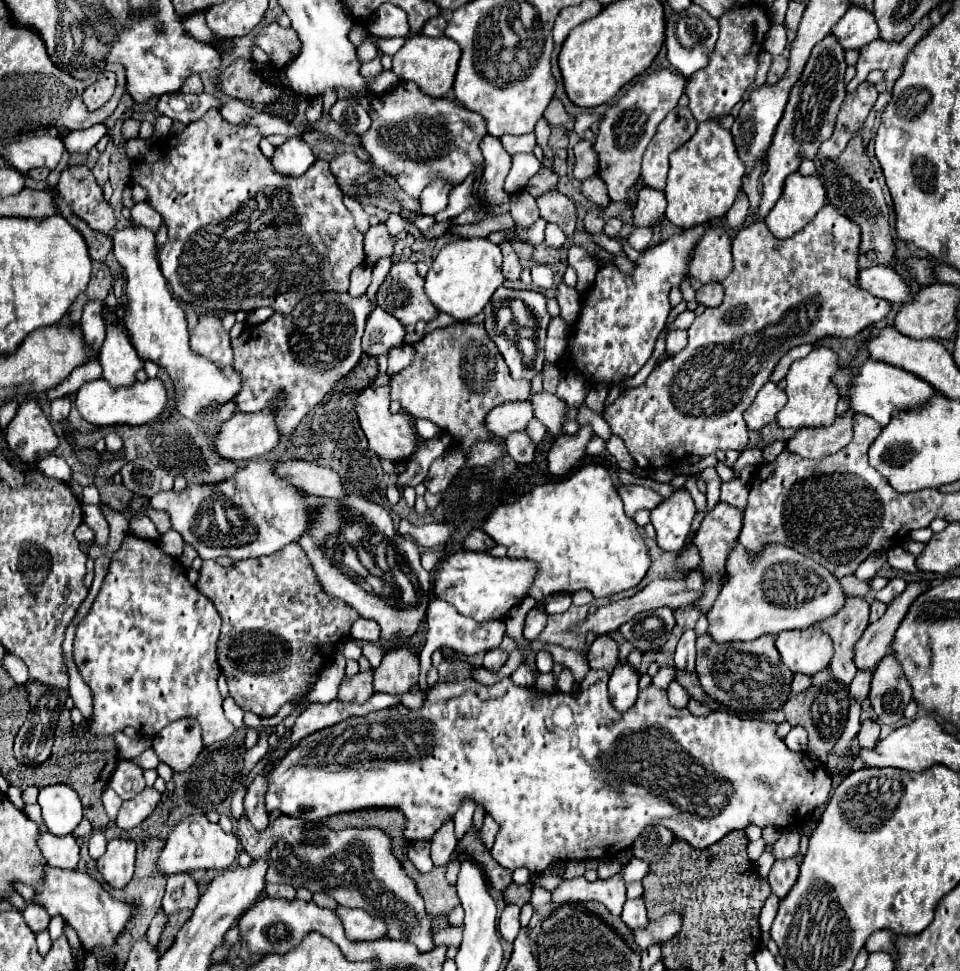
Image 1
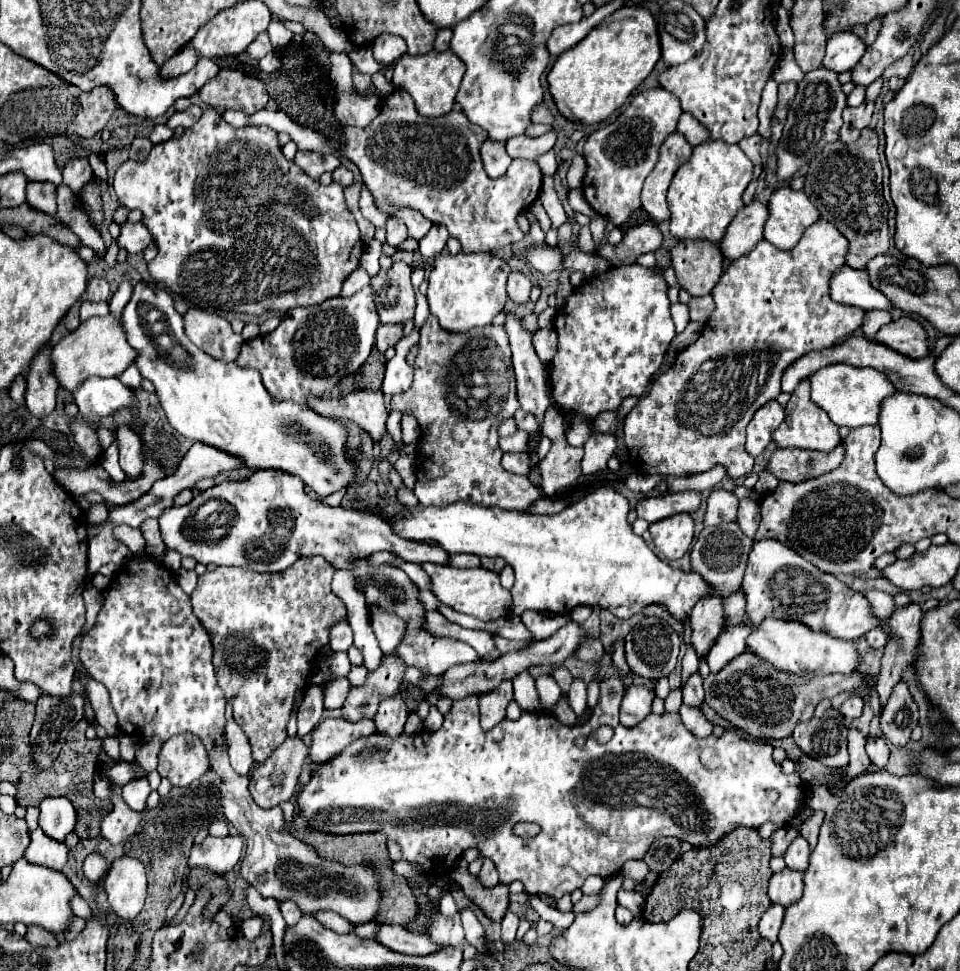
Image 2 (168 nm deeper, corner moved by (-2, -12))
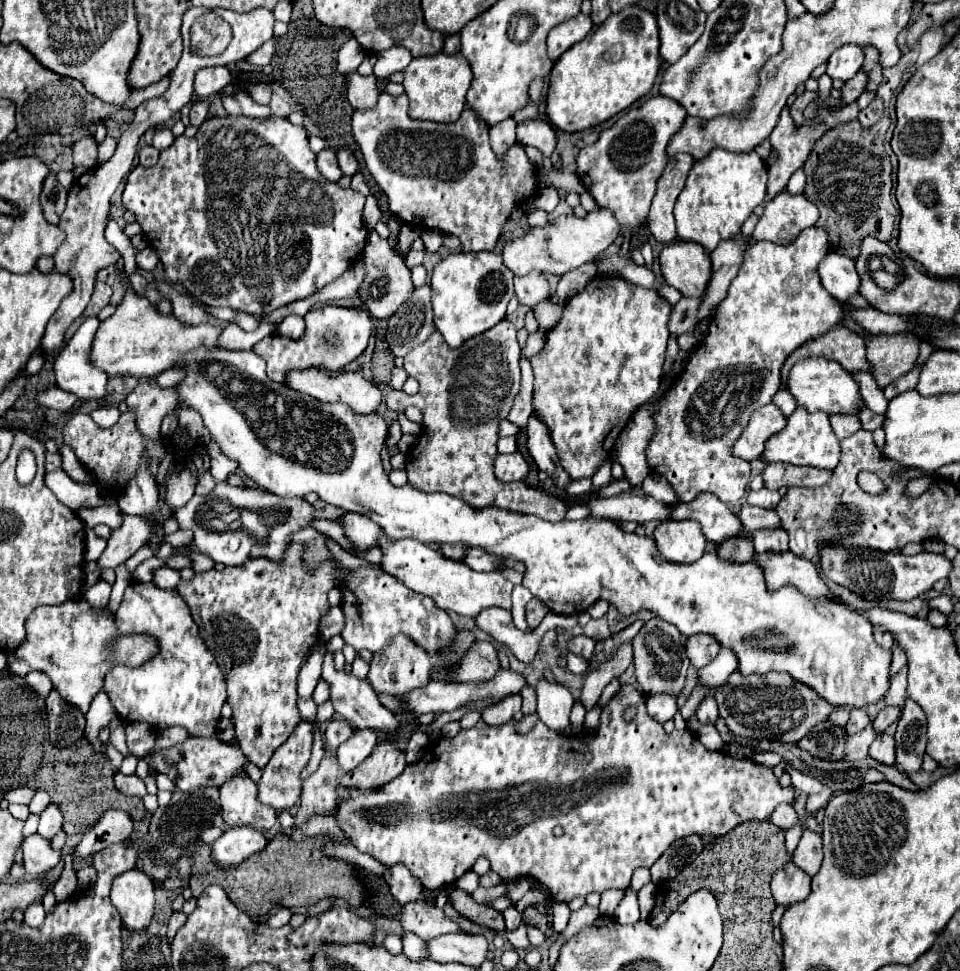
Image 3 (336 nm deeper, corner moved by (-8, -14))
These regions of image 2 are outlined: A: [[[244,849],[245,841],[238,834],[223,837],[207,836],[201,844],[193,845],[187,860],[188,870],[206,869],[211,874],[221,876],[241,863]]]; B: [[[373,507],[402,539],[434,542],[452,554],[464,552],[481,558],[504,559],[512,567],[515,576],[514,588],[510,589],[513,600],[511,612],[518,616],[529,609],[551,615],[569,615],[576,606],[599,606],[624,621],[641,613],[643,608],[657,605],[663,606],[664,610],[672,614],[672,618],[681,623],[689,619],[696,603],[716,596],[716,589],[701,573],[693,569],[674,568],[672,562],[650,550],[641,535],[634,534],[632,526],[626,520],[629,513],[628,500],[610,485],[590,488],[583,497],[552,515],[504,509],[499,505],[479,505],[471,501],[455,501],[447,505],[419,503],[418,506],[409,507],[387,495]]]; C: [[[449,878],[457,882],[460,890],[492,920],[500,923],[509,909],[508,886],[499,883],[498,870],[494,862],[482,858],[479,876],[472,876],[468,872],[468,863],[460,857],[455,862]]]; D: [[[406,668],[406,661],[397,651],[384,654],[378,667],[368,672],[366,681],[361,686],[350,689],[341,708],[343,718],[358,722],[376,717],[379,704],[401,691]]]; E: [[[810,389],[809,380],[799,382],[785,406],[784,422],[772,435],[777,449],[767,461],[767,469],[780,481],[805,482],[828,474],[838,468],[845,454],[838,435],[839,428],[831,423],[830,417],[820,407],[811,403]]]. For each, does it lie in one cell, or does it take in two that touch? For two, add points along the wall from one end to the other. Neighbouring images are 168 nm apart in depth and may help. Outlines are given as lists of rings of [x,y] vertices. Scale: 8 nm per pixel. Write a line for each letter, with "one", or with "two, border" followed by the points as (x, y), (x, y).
A: one
B: one
C: two, border (478, 877), (479, 881), (485, 886), (494, 886), (499, 883)
D: one
E: two, border (840, 445), (826, 452), (803, 450), (798, 447), (777, 449)

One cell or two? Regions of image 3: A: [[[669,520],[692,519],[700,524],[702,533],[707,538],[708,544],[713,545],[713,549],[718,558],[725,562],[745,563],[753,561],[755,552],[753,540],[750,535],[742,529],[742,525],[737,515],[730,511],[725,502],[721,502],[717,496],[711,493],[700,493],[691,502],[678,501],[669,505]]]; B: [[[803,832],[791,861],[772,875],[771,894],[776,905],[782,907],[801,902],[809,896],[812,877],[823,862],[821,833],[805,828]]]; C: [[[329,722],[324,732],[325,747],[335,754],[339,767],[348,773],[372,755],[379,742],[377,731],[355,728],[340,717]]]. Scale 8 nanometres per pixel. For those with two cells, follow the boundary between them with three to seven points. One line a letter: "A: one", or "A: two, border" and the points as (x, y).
A: two, border (747, 534), (736, 534), (712, 544)
B: two, border (790, 861), (793, 861), (811, 877)
C: two, border (355, 728), (350, 736), (334, 749), (334, 753)

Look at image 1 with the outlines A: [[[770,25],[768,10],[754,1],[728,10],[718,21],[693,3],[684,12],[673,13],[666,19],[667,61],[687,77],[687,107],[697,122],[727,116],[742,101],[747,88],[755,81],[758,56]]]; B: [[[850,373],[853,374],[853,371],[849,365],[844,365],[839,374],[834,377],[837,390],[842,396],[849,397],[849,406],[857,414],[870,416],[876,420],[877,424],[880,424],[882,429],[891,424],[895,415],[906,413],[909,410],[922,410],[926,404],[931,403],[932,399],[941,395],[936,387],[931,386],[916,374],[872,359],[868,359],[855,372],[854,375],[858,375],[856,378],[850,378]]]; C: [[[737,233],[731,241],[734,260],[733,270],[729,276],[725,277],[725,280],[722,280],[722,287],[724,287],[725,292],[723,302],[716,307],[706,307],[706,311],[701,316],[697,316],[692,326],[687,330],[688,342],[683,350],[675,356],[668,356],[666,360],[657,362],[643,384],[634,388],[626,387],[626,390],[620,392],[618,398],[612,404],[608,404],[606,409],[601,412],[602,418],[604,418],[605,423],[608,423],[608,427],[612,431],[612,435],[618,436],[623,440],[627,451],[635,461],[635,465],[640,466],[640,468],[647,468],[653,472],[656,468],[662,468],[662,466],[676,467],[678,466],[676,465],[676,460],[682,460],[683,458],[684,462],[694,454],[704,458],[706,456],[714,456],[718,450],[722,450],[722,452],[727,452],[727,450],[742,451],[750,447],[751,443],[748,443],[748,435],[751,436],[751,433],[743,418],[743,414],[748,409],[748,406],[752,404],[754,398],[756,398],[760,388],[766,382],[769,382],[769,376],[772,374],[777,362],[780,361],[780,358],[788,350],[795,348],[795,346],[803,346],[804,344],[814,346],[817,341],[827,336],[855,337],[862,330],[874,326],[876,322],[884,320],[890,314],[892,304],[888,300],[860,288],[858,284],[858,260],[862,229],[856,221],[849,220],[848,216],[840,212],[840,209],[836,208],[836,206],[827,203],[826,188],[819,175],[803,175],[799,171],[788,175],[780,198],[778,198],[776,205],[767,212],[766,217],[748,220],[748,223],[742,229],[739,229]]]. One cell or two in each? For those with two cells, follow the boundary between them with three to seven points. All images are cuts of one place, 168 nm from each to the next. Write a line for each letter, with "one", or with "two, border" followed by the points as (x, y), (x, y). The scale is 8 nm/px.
A: two, border (718, 21), (718, 37), (707, 64), (687, 77)
B: one
C: two, border (826, 202), (804, 227), (785, 238), (775, 237), (769, 231), (763, 219)

